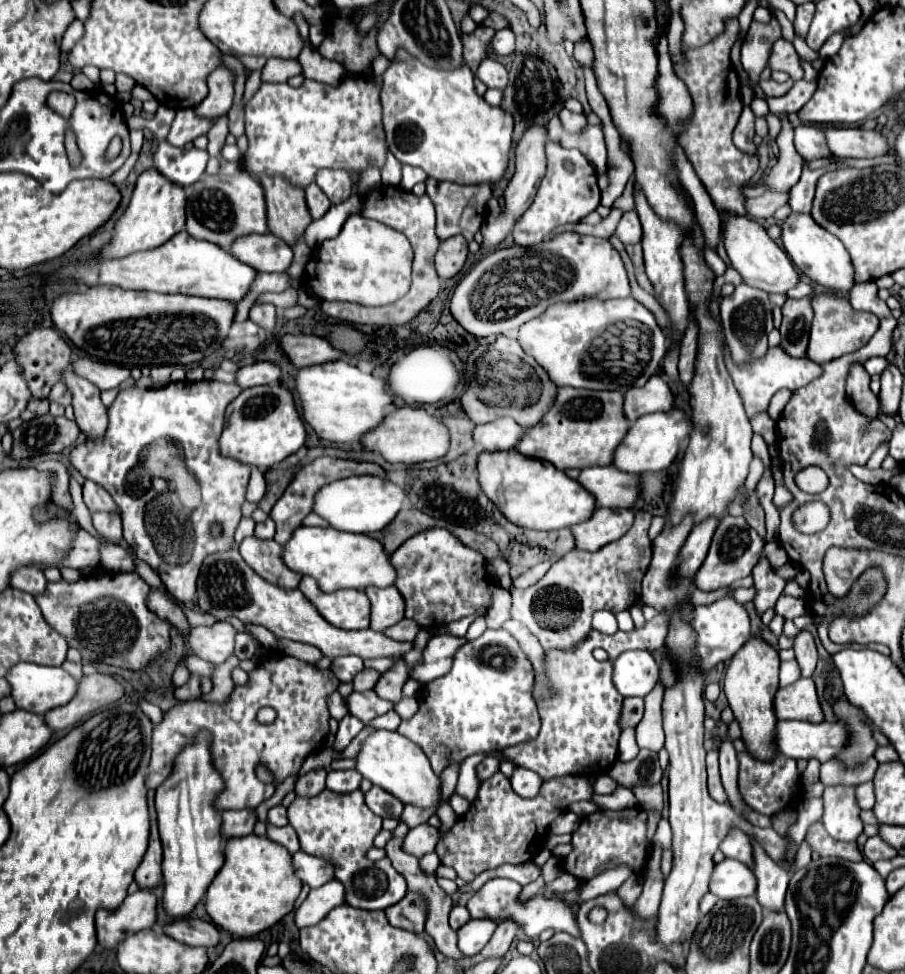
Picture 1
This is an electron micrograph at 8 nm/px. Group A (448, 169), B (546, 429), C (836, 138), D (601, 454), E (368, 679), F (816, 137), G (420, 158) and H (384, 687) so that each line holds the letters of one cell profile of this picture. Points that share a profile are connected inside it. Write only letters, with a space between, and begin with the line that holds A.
A G
B D
C
E
F
H

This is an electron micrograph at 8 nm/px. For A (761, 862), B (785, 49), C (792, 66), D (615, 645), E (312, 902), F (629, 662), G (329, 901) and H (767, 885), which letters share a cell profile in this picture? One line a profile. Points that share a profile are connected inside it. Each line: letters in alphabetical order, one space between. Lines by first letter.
A H
B C
D
E G
F

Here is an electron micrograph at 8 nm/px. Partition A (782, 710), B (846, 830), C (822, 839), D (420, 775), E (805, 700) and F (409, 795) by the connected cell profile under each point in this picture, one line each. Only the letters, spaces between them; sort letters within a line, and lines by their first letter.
A E
B
C
D F

